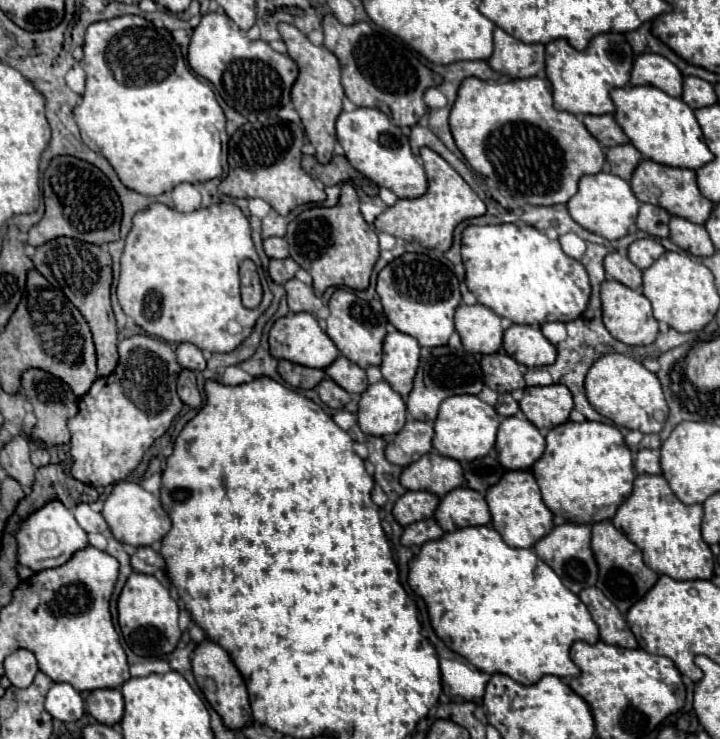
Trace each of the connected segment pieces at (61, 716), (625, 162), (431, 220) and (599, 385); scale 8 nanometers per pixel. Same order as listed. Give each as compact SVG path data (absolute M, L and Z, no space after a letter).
M55 682L45 696L45 710L61 722L79 720L85 712L85 704L81 694L71 684Z
M621 144L607 150L607 164L611 168L611 174L621 176L623 180L631 178L639 160L641 160L641 154L631 144Z
M421 148L421 160L423 160L423 168L425 168L427 180L429 180L427 192L413 200L397 200L393 206L389 206L383 214L379 214L375 218L373 226L377 232L391 234L405 242L417 240L425 248L435 248L435 250L445 252L451 248L455 226L461 220L483 216L485 204L469 188L469 184L437 152L433 152L429 148Z
M605 354L601 356L587 372L585 378L585 394L589 404L603 414L605 418L613 420L617 426L629 430L641 430L643 434L661 432L669 408L663 398L661 384L653 372L649 372L641 362L625 354Z

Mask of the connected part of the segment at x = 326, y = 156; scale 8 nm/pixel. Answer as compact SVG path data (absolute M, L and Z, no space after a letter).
M279 22L277 24L279 34L283 42L287 44L287 54L293 58L293 62L299 66L299 76L291 88L291 102L305 126L305 132L315 146L317 154L315 158L321 164L327 164L333 156L333 146L337 142L335 136L335 120L341 114L341 100L343 100L343 86L341 86L341 72L339 72L339 60L333 52L329 52L325 46L315 46L309 42L309 38L299 32L295 26Z

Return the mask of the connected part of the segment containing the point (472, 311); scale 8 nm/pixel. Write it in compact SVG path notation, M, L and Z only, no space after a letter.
M459 304L455 310L455 330L467 352L495 354L503 344L501 318L481 304Z

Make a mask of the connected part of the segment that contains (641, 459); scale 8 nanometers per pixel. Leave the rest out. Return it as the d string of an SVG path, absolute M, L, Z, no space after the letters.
M641 448L635 458L635 472L637 474L661 474L659 466L659 452Z

